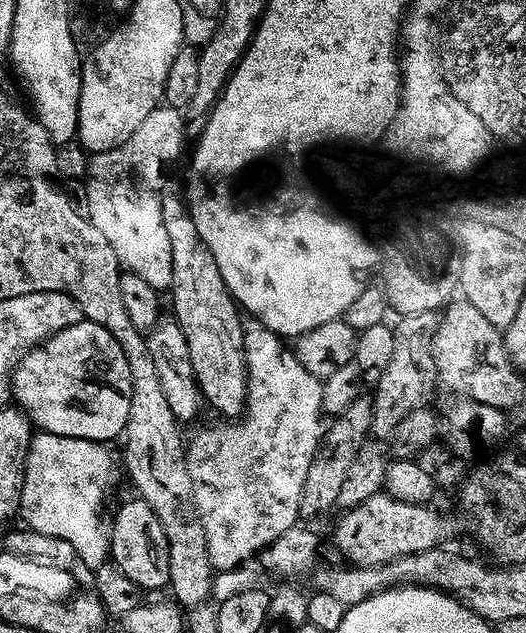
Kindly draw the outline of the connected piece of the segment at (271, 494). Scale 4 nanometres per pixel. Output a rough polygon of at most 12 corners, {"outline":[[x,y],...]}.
{"outline":[[243,332],[247,402],[186,440],[216,572],[300,518],[322,382]]}

